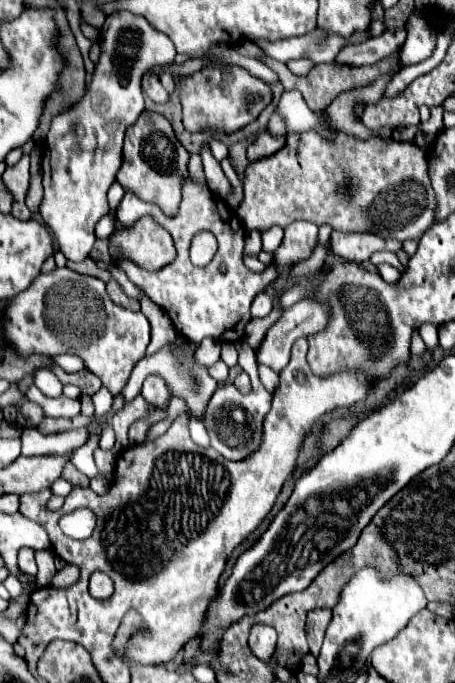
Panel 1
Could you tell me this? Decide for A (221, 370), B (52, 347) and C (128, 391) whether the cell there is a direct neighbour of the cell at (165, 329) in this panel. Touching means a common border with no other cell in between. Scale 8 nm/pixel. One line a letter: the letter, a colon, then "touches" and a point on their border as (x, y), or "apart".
A: apart
B: touches (150, 330)
C: touches (159, 350)

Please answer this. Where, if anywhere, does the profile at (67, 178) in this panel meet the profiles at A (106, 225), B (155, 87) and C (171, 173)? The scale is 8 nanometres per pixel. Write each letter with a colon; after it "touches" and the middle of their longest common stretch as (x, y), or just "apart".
A: touches (95, 225)
B: touches (141, 80)
C: touches (122, 144)

